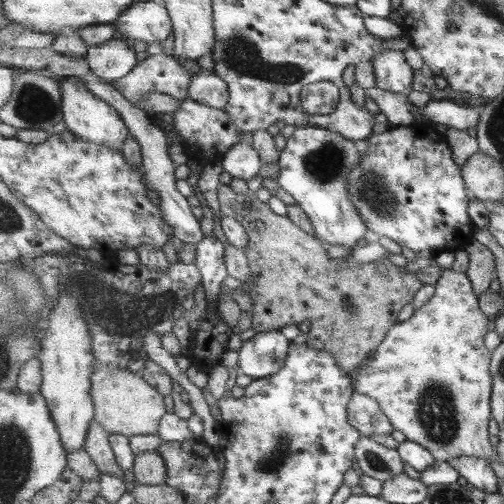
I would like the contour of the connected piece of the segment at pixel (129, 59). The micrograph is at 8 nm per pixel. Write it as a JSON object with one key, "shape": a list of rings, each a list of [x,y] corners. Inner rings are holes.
{"shape":[[[109,40],[97,44],[85,57],[92,66],[92,73],[107,82],[128,76],[139,64],[129,40]]]}

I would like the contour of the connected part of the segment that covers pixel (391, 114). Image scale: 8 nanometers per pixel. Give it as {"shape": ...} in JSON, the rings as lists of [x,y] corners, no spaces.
{"shape":[[[374,87],[365,89],[365,96],[373,98],[377,102],[390,126],[409,126],[415,123],[413,114],[409,110],[411,104],[409,98],[407,98],[407,93],[390,92]]]}

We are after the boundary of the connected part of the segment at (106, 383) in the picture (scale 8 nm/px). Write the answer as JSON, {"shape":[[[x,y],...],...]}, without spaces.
{"shape":[[[96,360],[91,396],[96,404],[96,421],[110,433],[128,437],[158,434],[160,421],[167,414],[164,394],[153,388],[141,374],[135,374],[115,363]]]}

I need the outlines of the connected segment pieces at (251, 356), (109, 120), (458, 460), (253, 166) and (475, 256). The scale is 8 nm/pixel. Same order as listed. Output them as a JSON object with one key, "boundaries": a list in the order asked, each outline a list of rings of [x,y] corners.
{"boundaries":[[[[281,331],[256,333],[243,342],[238,366],[255,384],[265,382],[285,366],[291,345],[291,340],[287,340]]],[[[75,76],[62,82],[64,124],[75,135],[98,145],[121,147],[132,133],[122,115],[108,102],[98,98],[87,85]]],[[[460,456],[453,457],[448,463],[453,465],[473,488],[491,494],[499,493],[501,481],[495,476],[495,472],[493,472],[493,468],[491,468],[487,459],[474,456]]],[[[247,140],[235,144],[223,156],[221,164],[224,172],[229,173],[233,178],[242,179],[243,181],[251,180],[251,178],[260,175],[262,168],[259,152]]],[[[477,240],[468,241],[465,250],[469,255],[469,265],[466,272],[473,282],[475,292],[480,296],[491,288],[493,279],[496,278],[495,256],[487,246]]]]}

